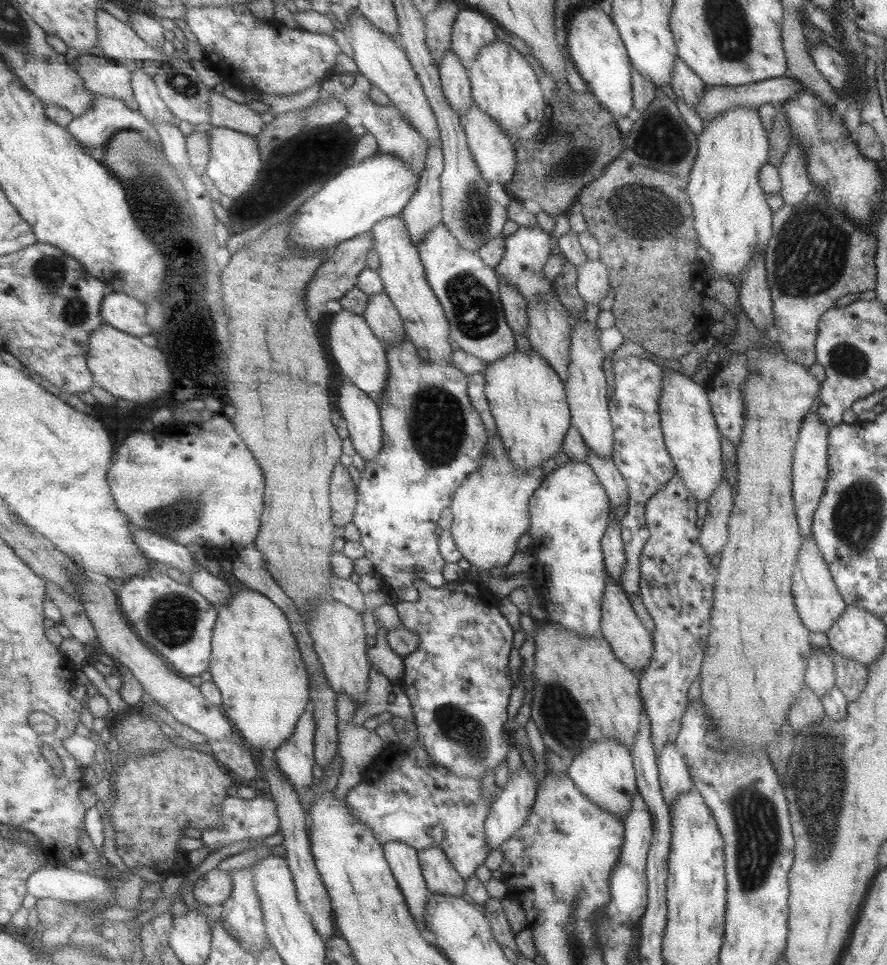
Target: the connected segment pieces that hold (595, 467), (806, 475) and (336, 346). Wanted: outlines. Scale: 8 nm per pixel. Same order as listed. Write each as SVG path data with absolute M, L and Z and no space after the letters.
M587 449L587 466L597 475L603 490L607 493L611 508L617 508L627 502L628 488L623 477L617 471L611 459L597 457Z
M807 412L807 415L801 422L795 449L793 449L792 468L792 501L794 506L795 518L799 526L799 535L801 538L811 535L811 520L819 499L823 494L824 486L828 477L827 466L827 443L828 430L821 421L817 412Z
M343 308L332 319L328 340L331 354L346 380L355 383L355 386L361 388L378 405L381 405L383 392L387 389L390 377L389 348L374 333L364 315Z

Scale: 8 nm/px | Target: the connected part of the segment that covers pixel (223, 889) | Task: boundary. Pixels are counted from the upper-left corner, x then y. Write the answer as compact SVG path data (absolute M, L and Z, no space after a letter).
M215 868L199 877L194 885L194 898L203 905L222 905L233 896L231 872Z

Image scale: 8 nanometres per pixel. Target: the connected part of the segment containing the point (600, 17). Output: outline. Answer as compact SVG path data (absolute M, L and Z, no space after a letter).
M578 2L576 6L577 12L567 24L566 53L586 88L596 96L599 104L607 109L614 119L627 115L632 109L632 68L617 27L598 4L584 5Z

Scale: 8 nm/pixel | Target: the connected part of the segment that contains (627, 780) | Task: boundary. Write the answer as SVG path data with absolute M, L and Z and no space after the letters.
M604 738L591 746L580 750L567 762L566 775L571 779L575 788L599 808L614 814L621 821L631 808L631 801L636 793L636 780L629 748L614 738Z

